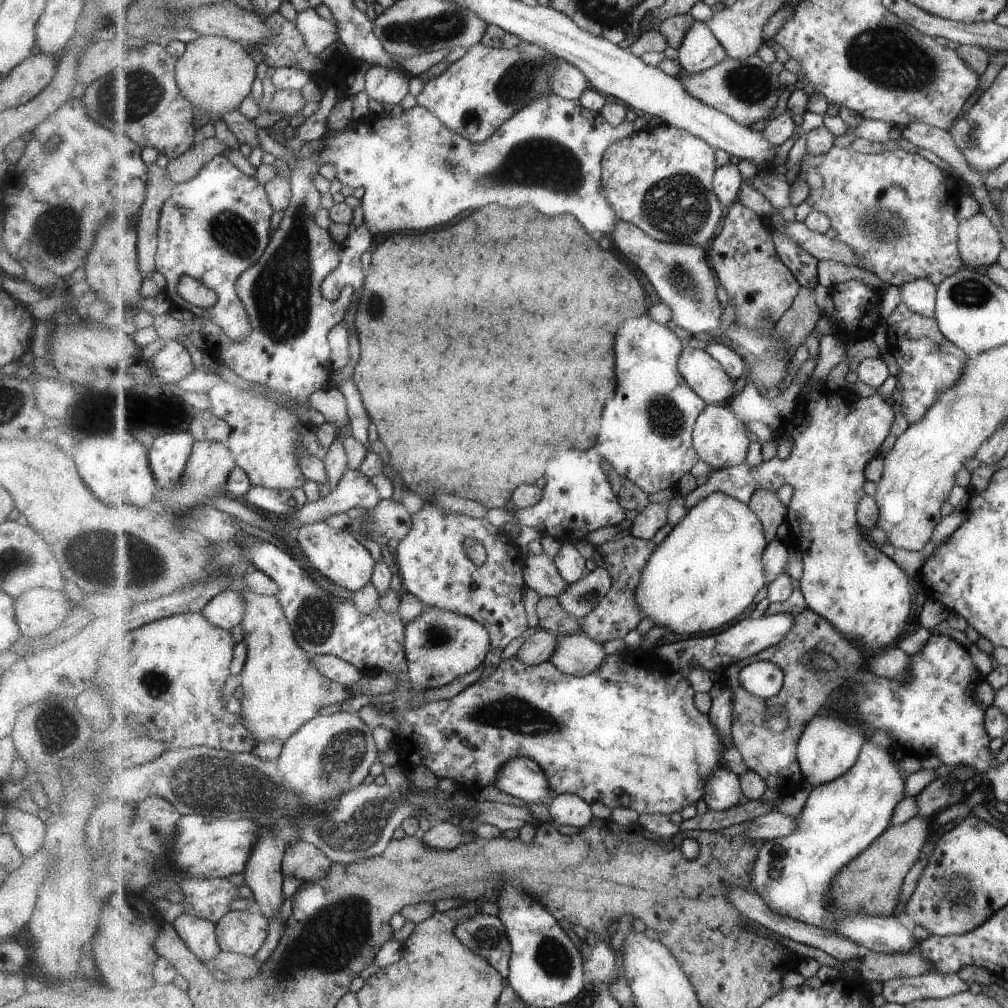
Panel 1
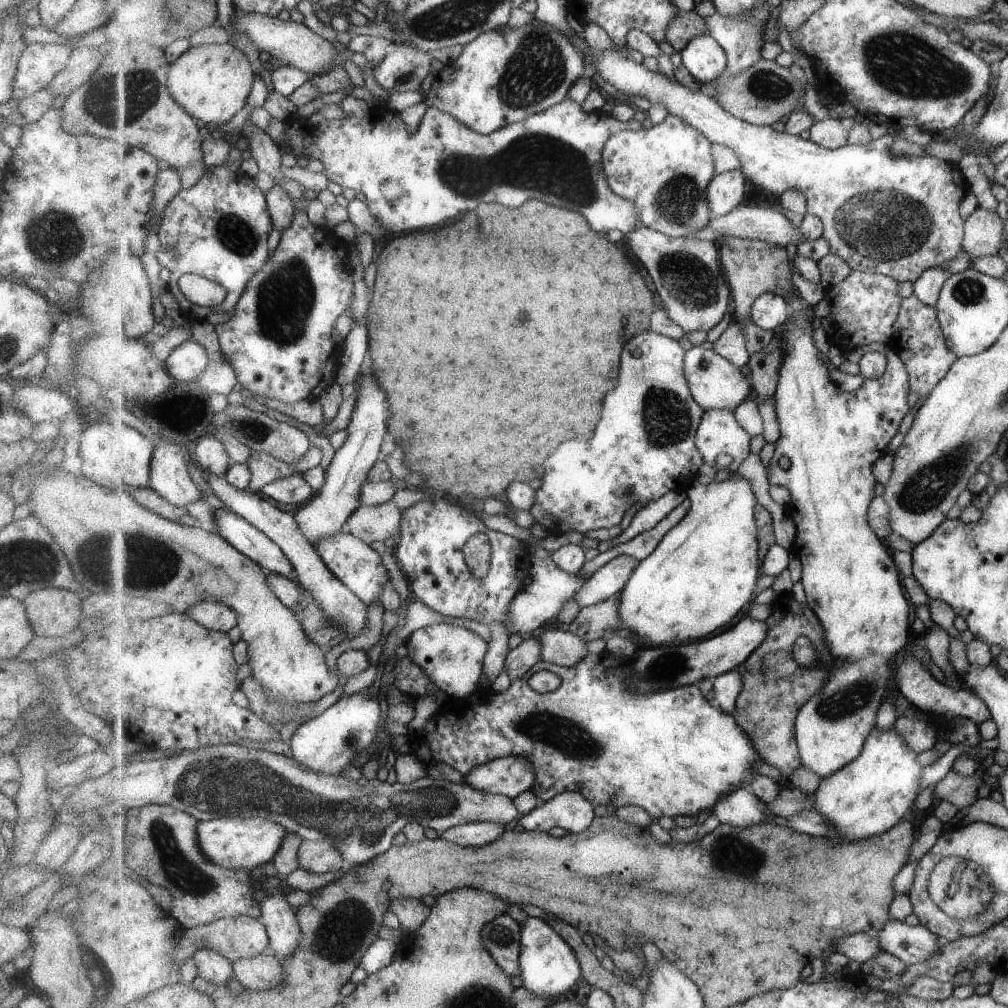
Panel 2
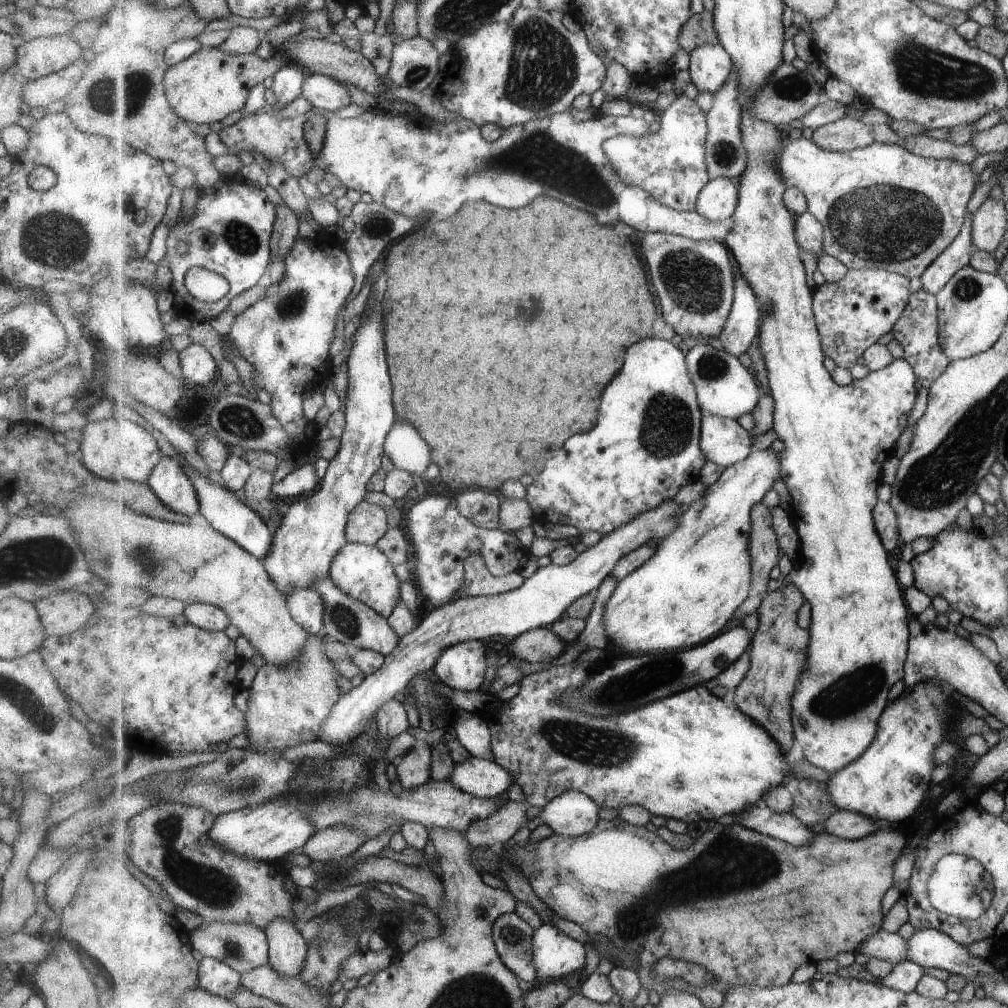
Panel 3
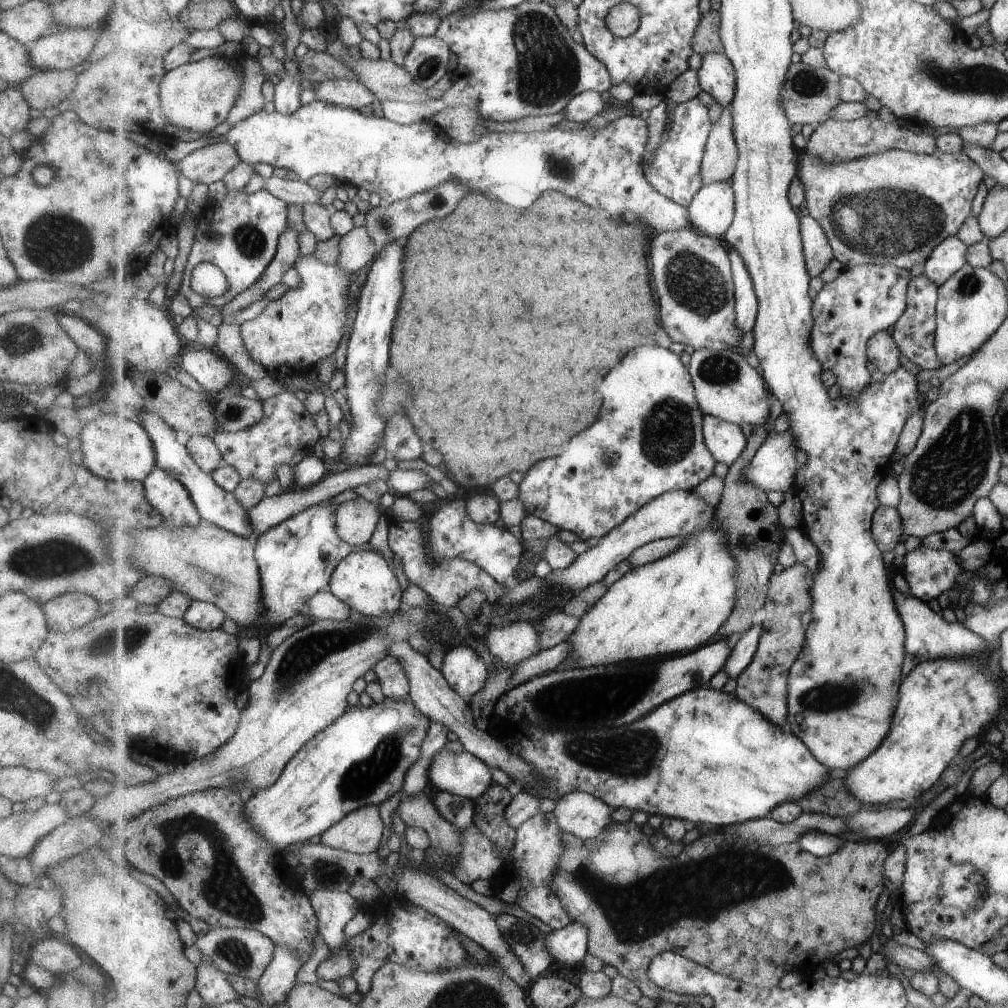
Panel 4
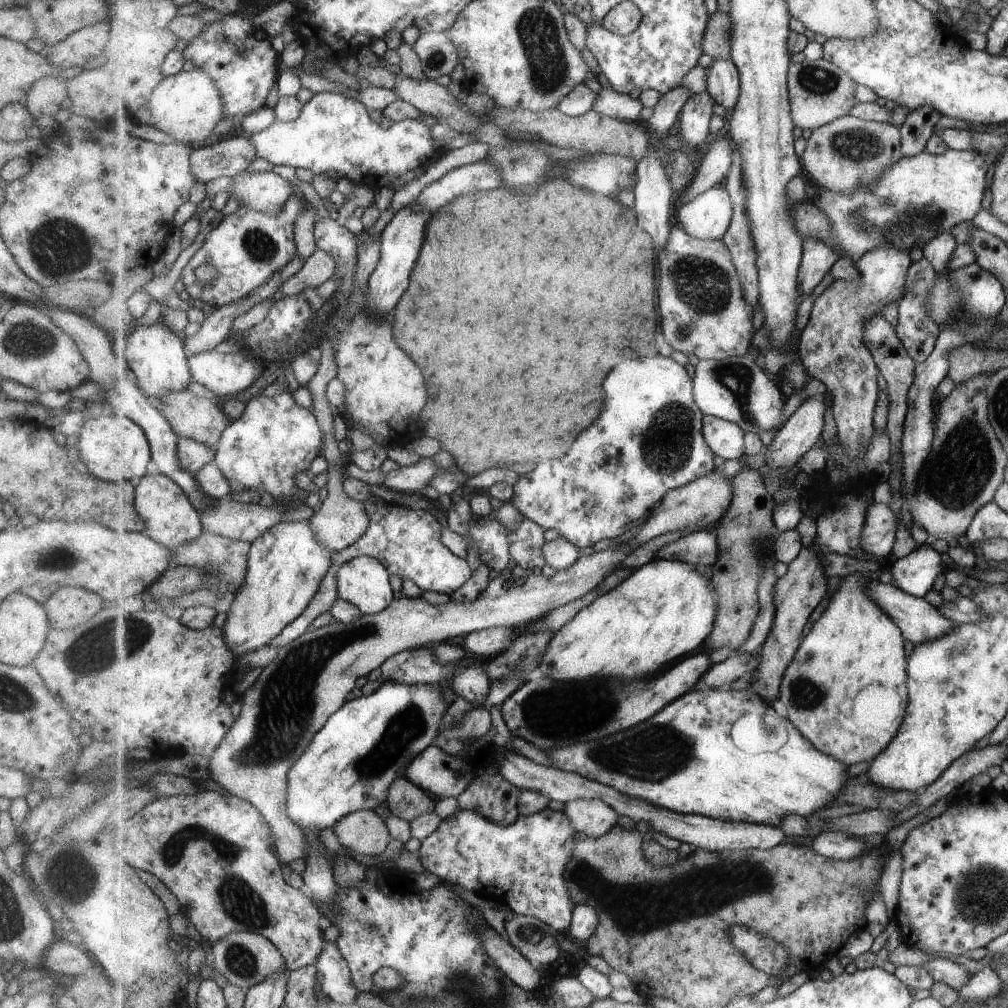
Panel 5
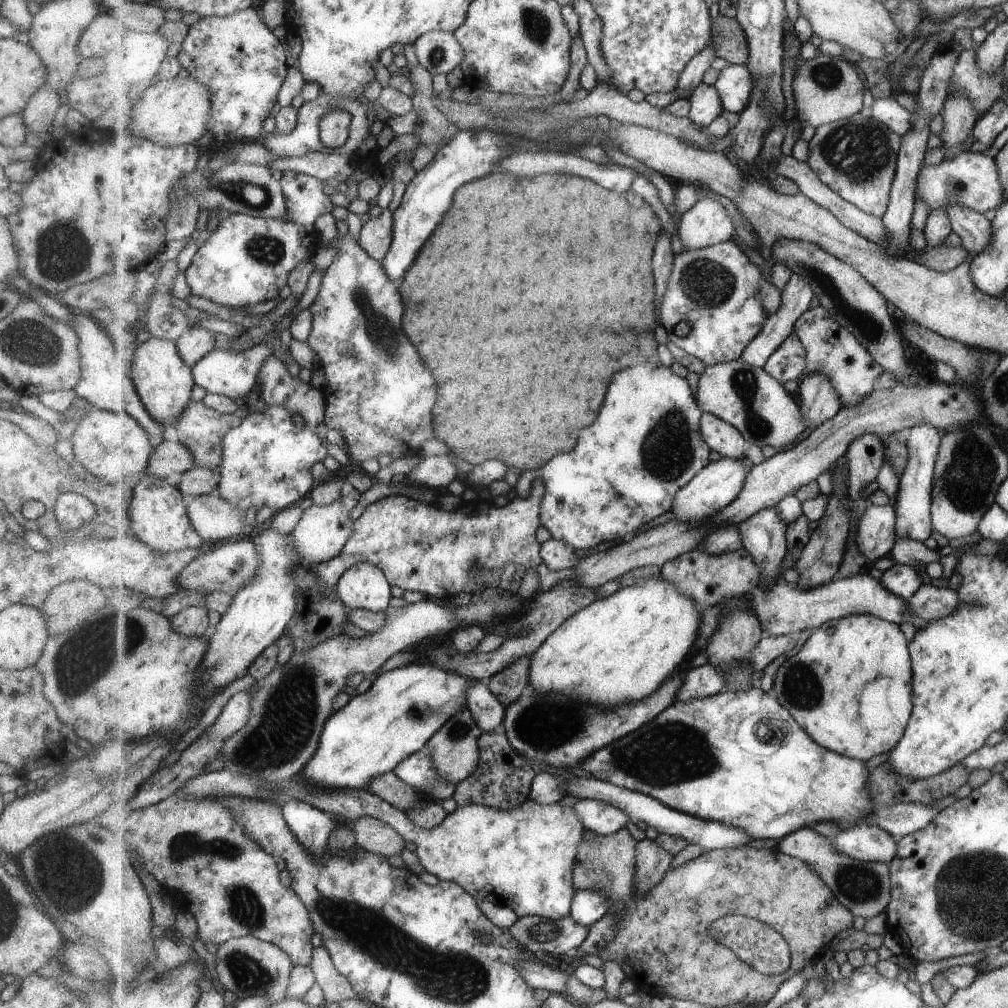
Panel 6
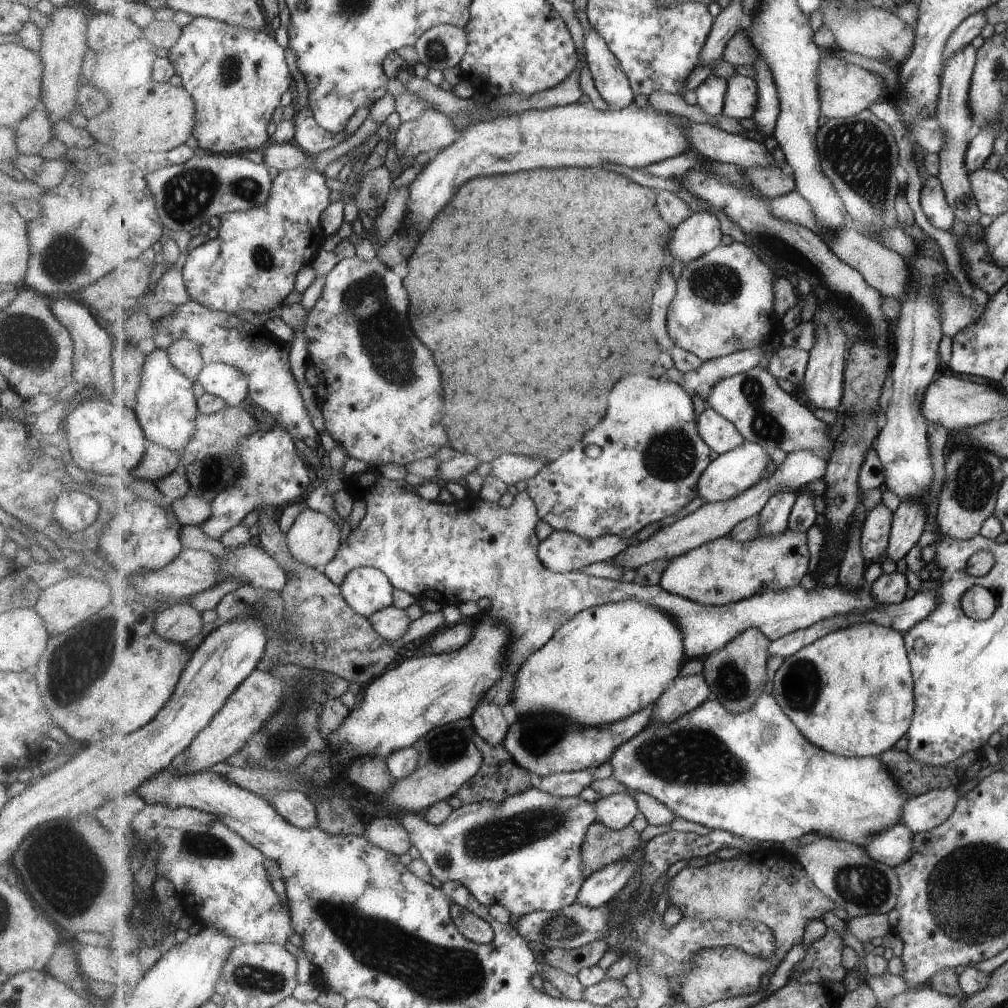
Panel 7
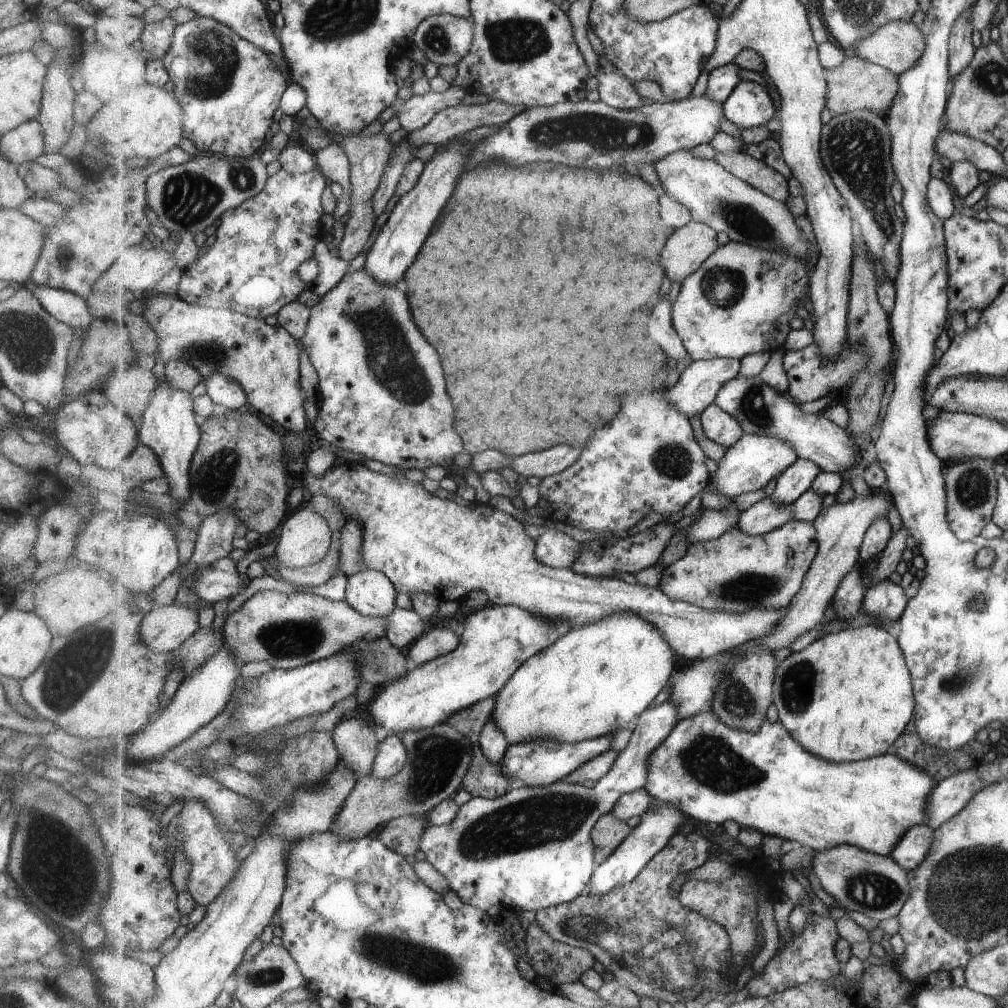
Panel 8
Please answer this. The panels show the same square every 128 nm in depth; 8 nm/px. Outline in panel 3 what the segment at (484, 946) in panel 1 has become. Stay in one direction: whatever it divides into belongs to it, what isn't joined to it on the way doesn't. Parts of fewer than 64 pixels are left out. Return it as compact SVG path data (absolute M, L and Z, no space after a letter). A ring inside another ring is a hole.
M515 913L501 916L493 925L492 936L503 963L522 981L536 979L533 963L533 928Z

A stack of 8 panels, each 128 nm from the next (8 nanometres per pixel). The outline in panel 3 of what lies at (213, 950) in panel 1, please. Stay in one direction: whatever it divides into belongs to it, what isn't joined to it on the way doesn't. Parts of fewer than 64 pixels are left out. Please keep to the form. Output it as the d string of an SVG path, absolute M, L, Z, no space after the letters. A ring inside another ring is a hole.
M203 957L200 961L200 984L210 994L230 1000L239 988L242 975L228 963L212 957Z

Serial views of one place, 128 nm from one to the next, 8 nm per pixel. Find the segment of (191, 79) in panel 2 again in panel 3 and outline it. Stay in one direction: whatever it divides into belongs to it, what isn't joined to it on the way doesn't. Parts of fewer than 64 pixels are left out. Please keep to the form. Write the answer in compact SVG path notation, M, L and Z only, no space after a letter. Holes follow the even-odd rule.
M202 47L198 52L189 56L176 66L171 66L168 73L164 77L165 91L168 96L169 103L173 106L173 110L184 120L195 125L221 123L227 116L243 110L249 92L253 90L253 86L262 84L265 78L273 77L275 72L279 72L287 65L297 65L290 59L287 59L282 52L277 52L275 57L264 60L257 54L237 55L224 52L220 47Z

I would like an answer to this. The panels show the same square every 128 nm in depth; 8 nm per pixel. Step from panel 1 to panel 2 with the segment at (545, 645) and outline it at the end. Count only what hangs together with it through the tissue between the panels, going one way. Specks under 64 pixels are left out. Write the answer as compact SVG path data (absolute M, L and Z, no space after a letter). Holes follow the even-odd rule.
M529 635L509 652L505 671L511 681L515 681L517 678L527 675L533 665L539 661L541 661L541 640L539 640L539 636Z

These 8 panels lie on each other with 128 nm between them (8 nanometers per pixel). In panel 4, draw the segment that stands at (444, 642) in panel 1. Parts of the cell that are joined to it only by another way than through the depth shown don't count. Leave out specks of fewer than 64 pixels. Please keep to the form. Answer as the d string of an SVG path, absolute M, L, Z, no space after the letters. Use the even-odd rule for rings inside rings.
M461 644L445 651L440 672L459 695L476 696L490 680L489 668L473 647Z

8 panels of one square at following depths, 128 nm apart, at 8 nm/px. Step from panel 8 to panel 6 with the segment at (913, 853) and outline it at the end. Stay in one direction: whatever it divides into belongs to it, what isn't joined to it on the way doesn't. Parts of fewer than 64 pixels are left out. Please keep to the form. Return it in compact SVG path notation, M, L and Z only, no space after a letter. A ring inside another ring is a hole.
M869 823L841 829L834 842L841 854L861 862L891 863L899 852L899 841L889 830Z

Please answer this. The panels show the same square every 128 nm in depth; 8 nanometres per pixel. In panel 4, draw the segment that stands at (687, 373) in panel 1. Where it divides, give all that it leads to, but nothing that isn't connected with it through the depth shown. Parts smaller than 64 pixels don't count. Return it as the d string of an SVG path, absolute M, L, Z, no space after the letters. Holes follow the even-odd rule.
M697 349L691 354L689 373L696 387L696 398L705 416L710 415L737 425L760 425L771 412L771 390L759 369L753 368L743 356L731 351Z

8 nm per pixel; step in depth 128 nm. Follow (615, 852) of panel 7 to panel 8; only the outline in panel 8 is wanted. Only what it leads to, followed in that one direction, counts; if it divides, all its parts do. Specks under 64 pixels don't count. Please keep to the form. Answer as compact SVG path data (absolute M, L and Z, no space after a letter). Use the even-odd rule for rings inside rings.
M611 813L605 814L592 831L596 865L604 864L626 842L634 828Z

